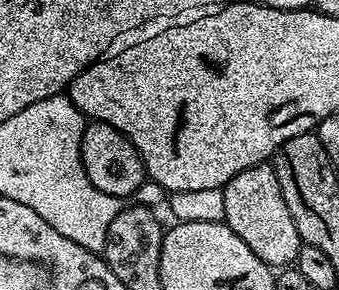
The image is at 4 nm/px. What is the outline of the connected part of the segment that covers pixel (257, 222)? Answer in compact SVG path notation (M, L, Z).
M269 162L236 173L236 177L221 188L221 193L226 214L224 222L248 249L252 249L252 253L256 253L256 257L260 257L260 261L282 269L297 260L298 250L304 244L300 233L296 233L296 221L292 221L292 213L288 213L284 193L280 193L280 181L276 181L276 173Z

